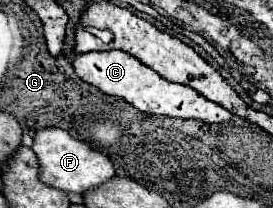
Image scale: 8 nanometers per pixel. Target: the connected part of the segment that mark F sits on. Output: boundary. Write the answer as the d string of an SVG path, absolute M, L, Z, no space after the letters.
M43 128L33 138L33 152L39 162L39 180L43 180L47 186L53 186L63 192L85 192L89 188L95 188L103 182L107 182L111 176L115 176L113 164L107 158L107 154L93 150L87 142L79 142L69 132L61 128Z

